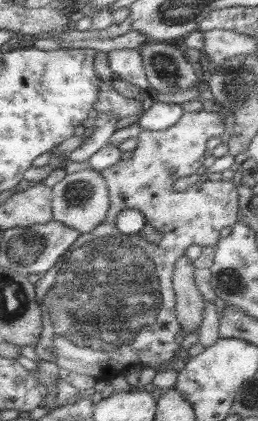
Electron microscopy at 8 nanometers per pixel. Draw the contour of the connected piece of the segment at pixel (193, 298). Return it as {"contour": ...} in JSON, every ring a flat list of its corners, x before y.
{"contour":[[183,255,176,262,174,287,177,297,177,318,186,334,193,334,203,323,206,300,195,284,193,262]]}

